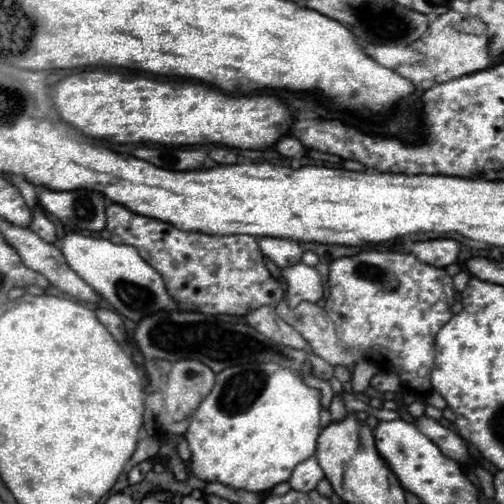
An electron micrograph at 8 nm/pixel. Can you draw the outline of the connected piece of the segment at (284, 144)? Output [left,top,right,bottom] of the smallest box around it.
[274,135,308,157]

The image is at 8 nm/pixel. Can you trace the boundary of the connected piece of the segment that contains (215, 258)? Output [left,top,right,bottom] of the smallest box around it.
[106,203,284,317]

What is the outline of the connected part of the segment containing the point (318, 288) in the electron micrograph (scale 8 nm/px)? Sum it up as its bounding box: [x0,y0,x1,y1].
[282,263,322,307]

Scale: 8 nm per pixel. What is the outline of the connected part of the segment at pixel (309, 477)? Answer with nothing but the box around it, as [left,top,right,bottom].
[290,457,324,491]

